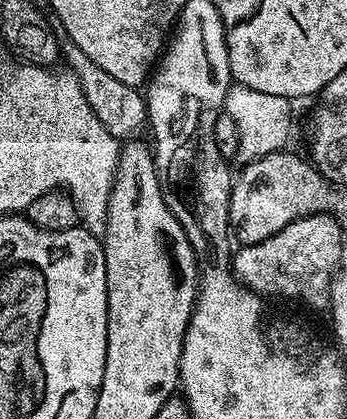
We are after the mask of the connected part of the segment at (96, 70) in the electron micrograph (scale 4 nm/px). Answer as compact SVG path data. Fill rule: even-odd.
M58 23L54 24L52 31L59 41L62 62L77 77L84 97L89 101L90 108L93 109L93 113L97 114L97 119L102 122L105 129L108 129L109 133L120 141L138 138L140 136L138 134L142 129L144 131L149 121L144 94L136 87L122 84L117 77L110 76L99 65L94 64L68 37L63 26Z

